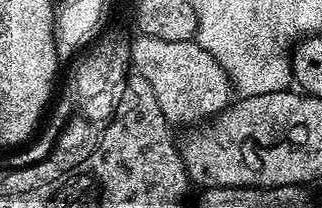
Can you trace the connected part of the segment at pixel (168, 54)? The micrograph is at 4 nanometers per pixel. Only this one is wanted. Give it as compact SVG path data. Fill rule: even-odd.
M134 35L129 45L129 63L136 75L147 78L151 90L155 90L159 110L163 110L163 114L173 126L197 126L202 122L208 122L217 113L228 108L235 96L234 86L223 66L219 66L219 62L215 62L215 58L211 58L211 54L207 54L207 50L203 50L203 46L199 46L196 39L187 42L167 42L163 38Z

